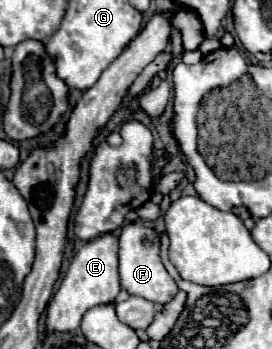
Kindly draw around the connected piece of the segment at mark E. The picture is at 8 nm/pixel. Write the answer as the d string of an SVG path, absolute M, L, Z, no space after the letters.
M107 233L97 239L87 241L73 257L61 281L61 287L57 289L57 293L53 295L47 307L45 329L49 333L65 333L65 331L79 329L83 315L91 307L113 305L119 291L121 291L121 285L119 285L119 273L117 273L117 237Z

